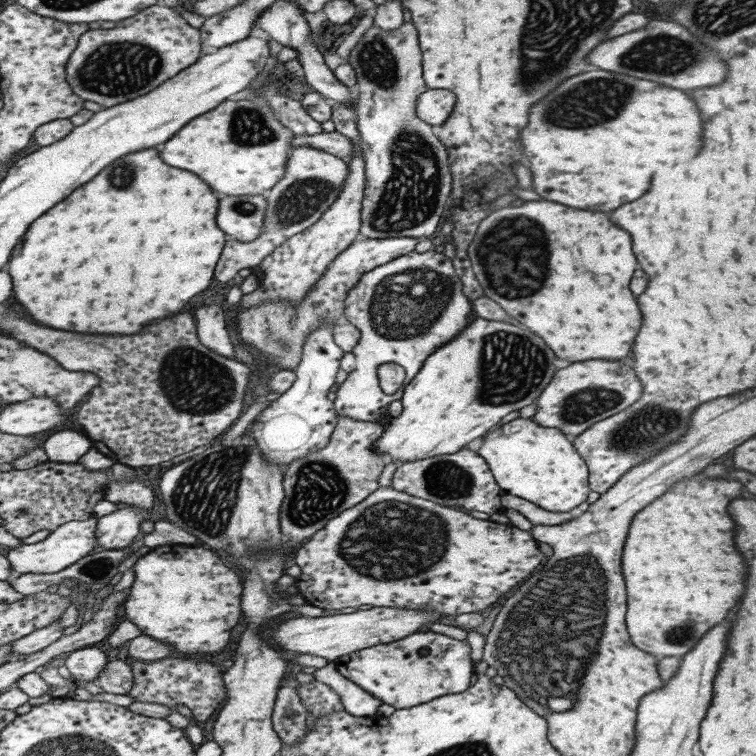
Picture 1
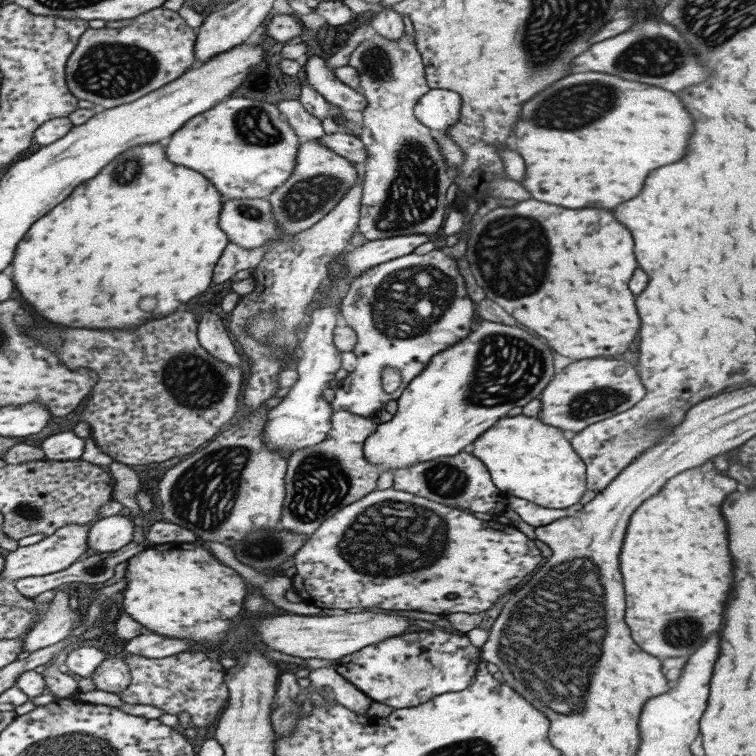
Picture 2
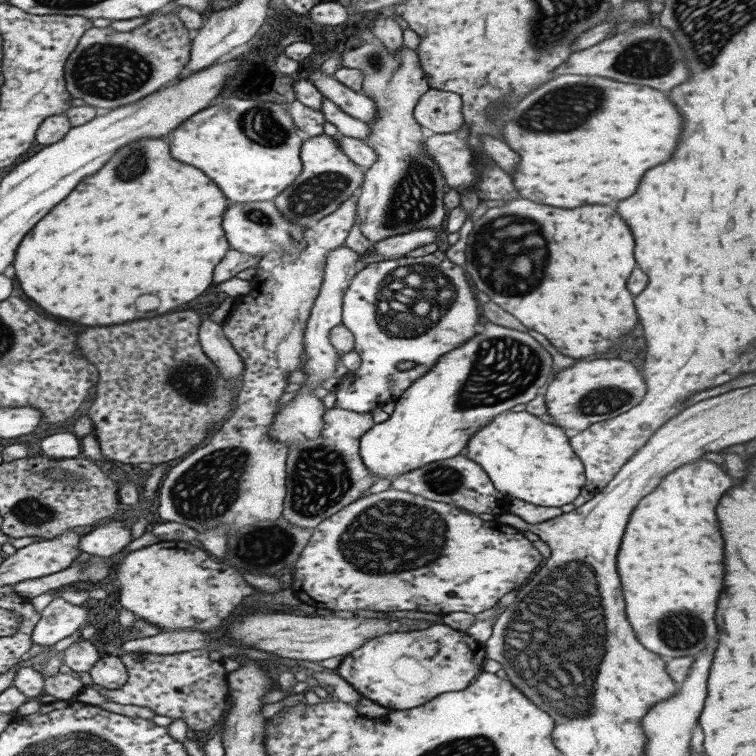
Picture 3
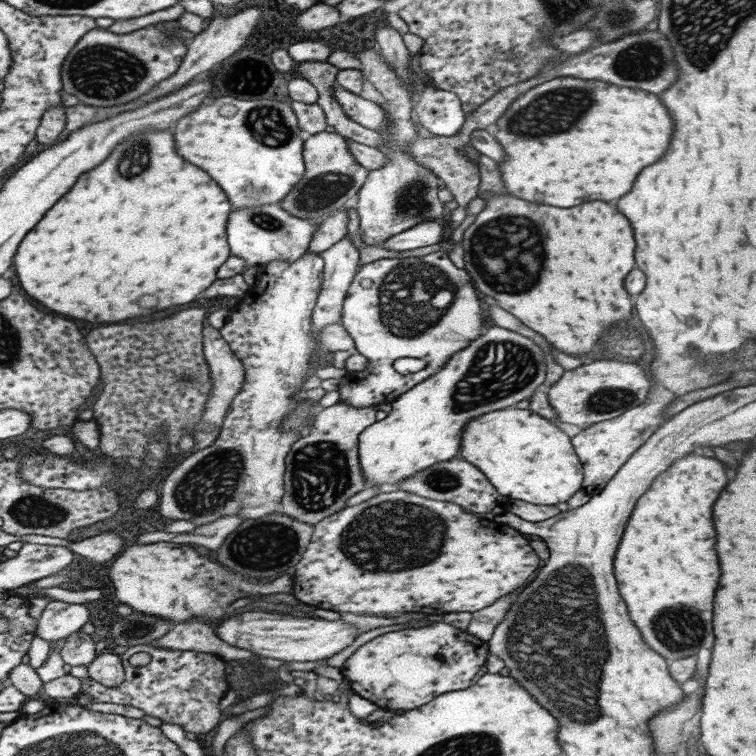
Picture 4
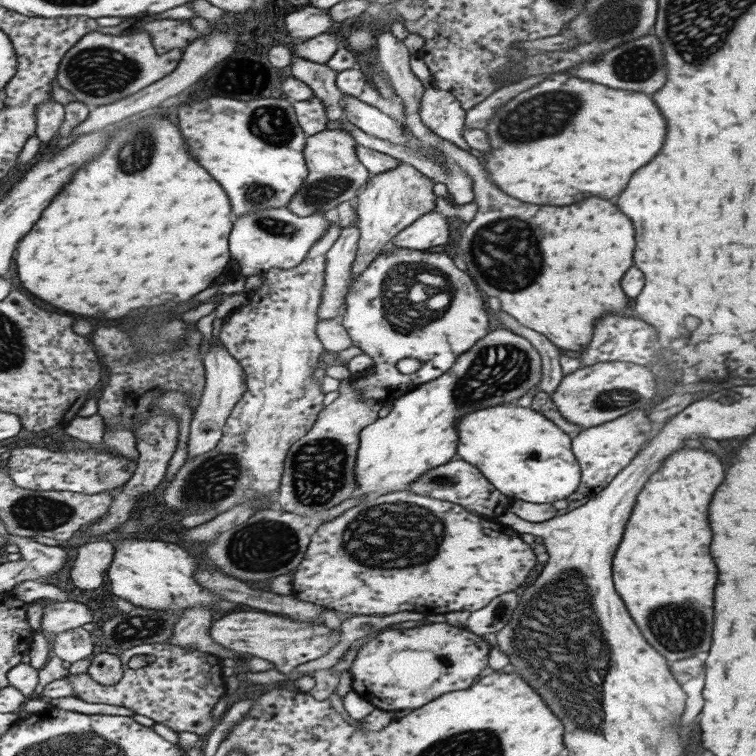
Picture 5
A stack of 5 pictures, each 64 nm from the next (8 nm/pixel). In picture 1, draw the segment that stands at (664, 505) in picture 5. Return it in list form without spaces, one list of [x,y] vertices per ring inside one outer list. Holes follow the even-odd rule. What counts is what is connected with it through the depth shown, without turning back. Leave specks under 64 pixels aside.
[[[704,474],[684,478],[666,496],[644,506],[630,524],[622,554],[622,572],[628,588],[626,626],[632,644],[653,654],[658,661],[664,657],[683,657],[692,650],[714,624],[728,616],[746,590],[748,564],[736,550],[732,532],[736,524],[728,514],[730,502],[742,498],[742,488],[740,482],[708,480]]]

